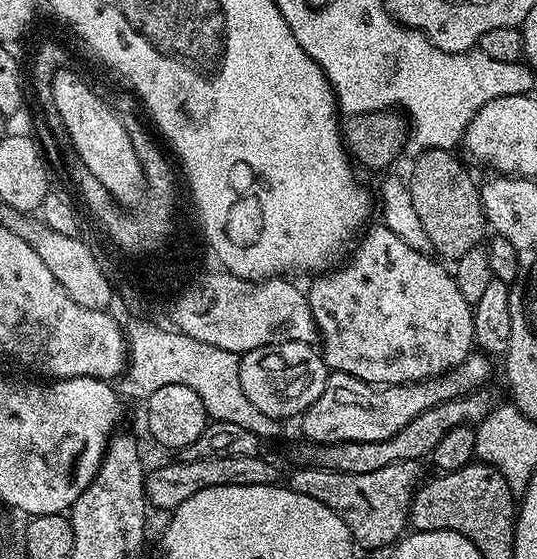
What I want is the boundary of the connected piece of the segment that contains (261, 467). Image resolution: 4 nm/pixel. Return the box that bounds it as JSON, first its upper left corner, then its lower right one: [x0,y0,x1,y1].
[145,457,277,513]

